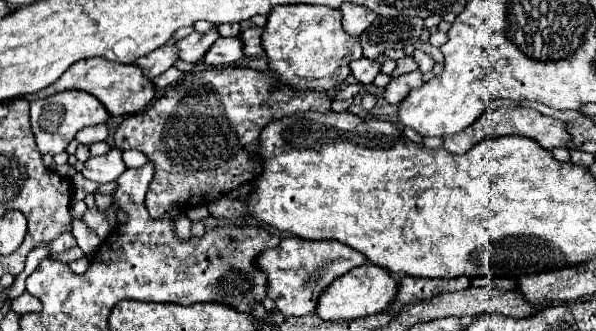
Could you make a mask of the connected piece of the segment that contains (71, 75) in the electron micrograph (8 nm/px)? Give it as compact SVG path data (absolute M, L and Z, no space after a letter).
M101 57L95 59L83 59L75 65L71 65L63 77L59 77L51 87L37 91L35 95L27 95L23 99L27 101L37 101L61 91L69 91L69 89L81 89L93 97L97 97L105 109L109 111L109 115L119 117L119 115L133 115L135 111L141 111L153 97L155 97L155 87L153 83L141 73L141 69L137 65L123 65L123 63L115 63L115 61L107 61Z

